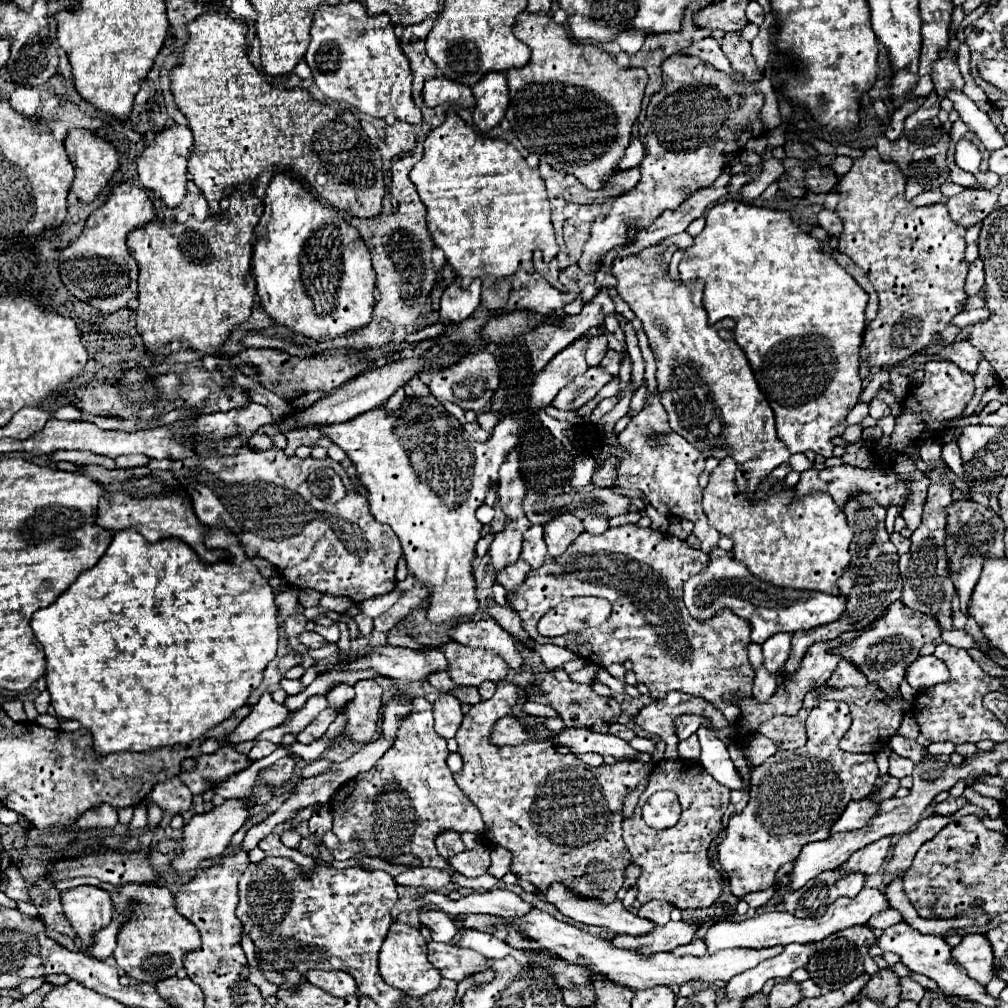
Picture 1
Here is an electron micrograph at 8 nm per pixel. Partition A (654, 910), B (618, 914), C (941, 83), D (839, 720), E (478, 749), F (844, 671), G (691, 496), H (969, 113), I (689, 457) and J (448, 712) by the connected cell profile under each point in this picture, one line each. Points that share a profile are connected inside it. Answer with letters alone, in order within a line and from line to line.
A
B
C
D
E
F
G I
H
J

